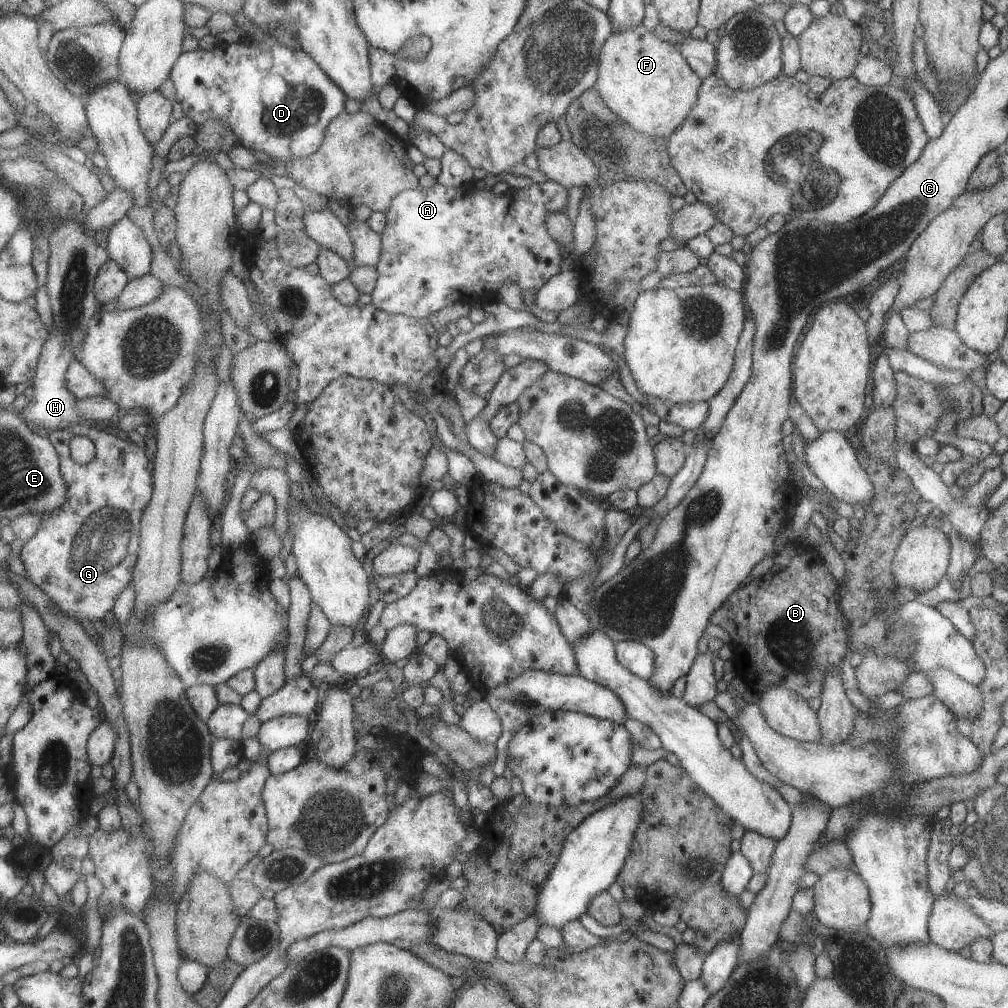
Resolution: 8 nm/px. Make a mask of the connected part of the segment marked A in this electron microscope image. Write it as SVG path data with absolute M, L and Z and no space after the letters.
M552 179L544 183L536 182L528 188L516 189L510 187L503 194L496 194L492 189L489 190L482 188L480 182L473 181L469 184L460 187L448 187L436 183L431 187L422 187L411 189L402 192L395 201L388 214L388 230L383 235L383 248L382 260L377 267L380 272L380 279L377 290L373 293L374 303L378 308L390 312L390 314L407 315L416 319L428 319L428 316L444 310L446 306L454 304L454 302L464 302L466 304L481 303L485 306L489 302L500 298L501 290L508 280L514 280L522 286L522 290L530 292L530 290L541 290L552 278L560 275L566 267L566 258L564 258L564 248L562 244L552 237L548 229L548 218L552 212L566 211L568 202L570 202L570 188L567 185L559 184Z

